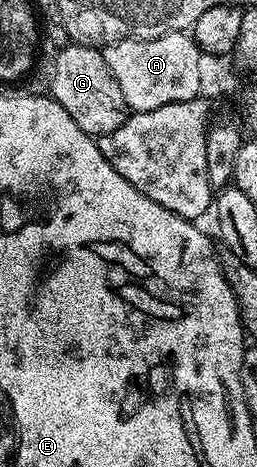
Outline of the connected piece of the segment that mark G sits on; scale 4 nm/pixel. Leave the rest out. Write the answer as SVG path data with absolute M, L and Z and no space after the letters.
M71 42L57 52L54 59L54 72L50 75L48 94L55 99L84 129L92 136L107 135L120 125L124 125L128 108L124 101L124 93L120 93L120 85L116 85L116 77L102 60L102 52L96 47L83 47L81 43Z

